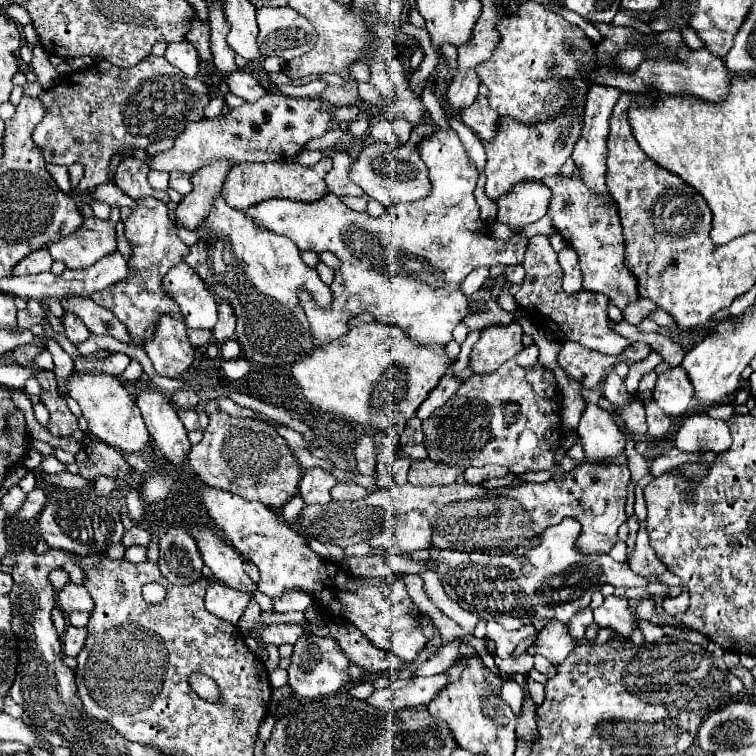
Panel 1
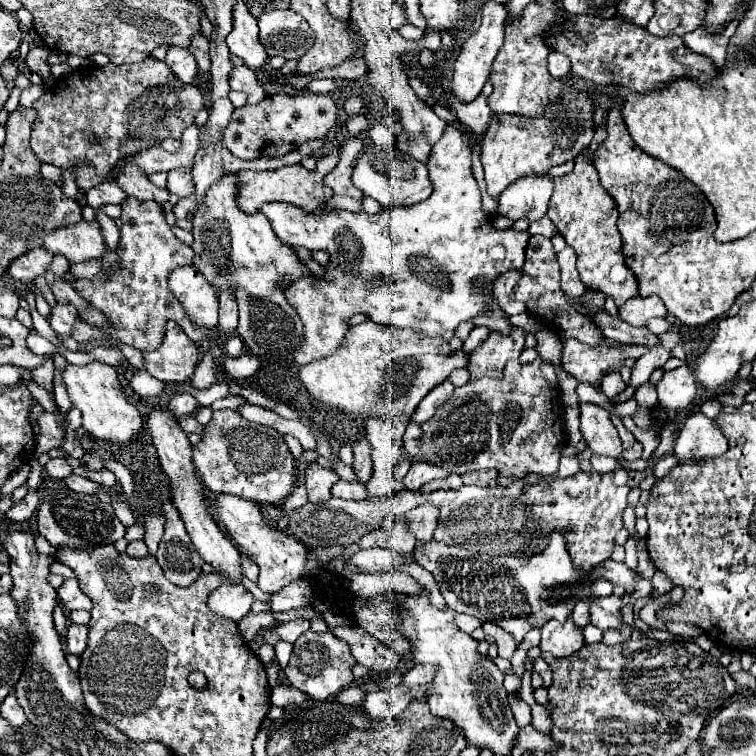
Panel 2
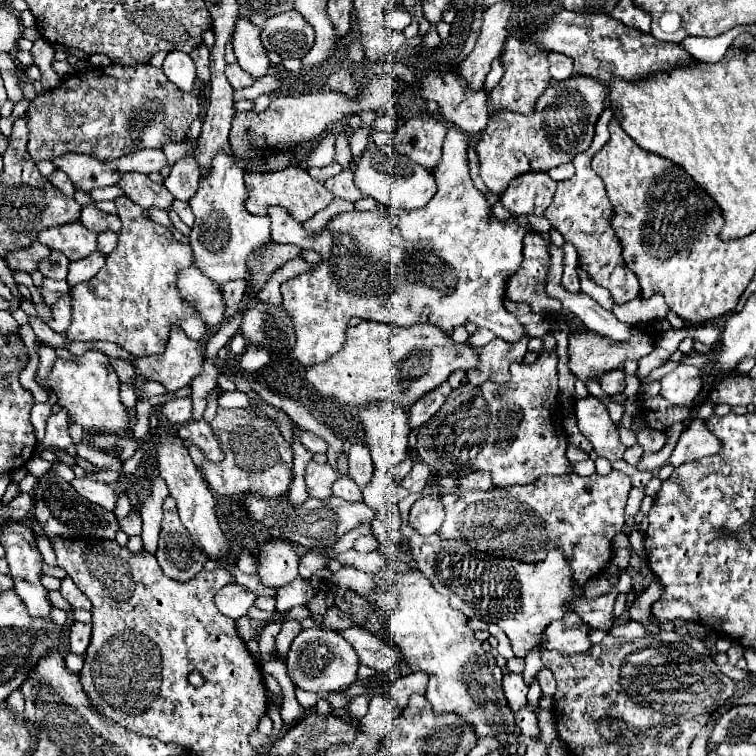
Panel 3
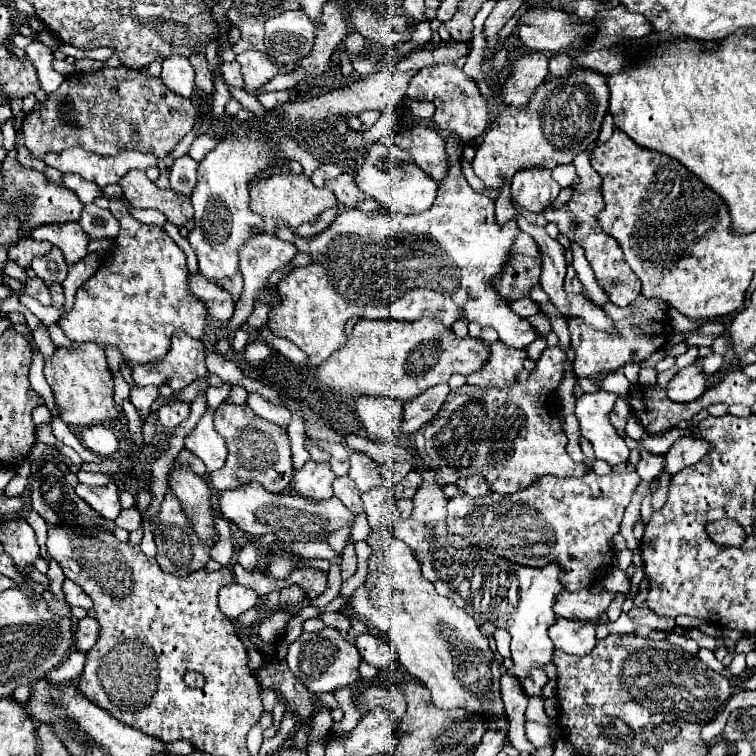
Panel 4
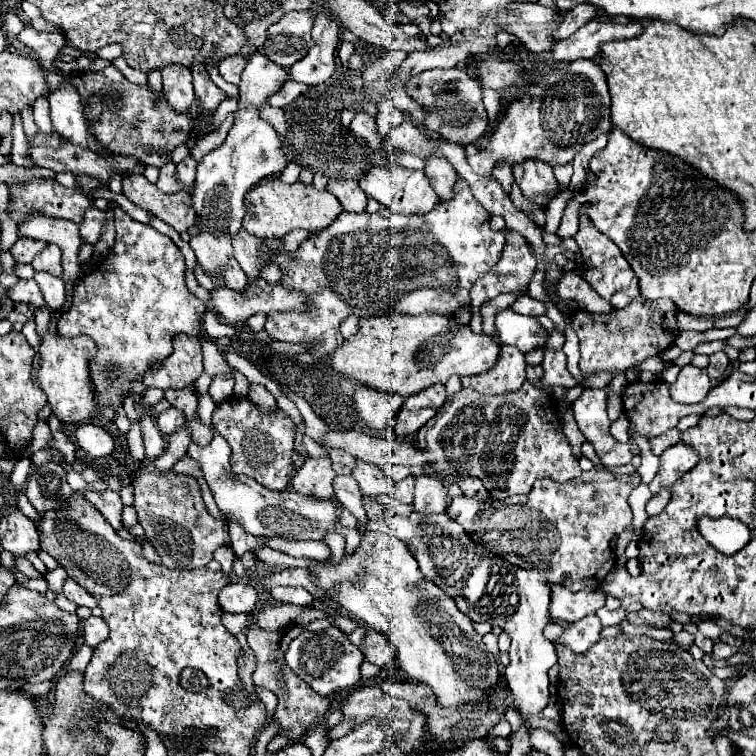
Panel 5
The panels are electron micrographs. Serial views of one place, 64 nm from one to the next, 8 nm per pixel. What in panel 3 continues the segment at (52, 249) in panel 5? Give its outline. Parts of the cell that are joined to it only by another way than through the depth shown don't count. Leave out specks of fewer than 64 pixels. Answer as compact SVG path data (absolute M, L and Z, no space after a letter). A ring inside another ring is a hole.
M52 252L48 262L42 262L40 266L40 272L46 276L46 278L54 278L54 280L66 280L66 274L68 274L68 258L60 252Z

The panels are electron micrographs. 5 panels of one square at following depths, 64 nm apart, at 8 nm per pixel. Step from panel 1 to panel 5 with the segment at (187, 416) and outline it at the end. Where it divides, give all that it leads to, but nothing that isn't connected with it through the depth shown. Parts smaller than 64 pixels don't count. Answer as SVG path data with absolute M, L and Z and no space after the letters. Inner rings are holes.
M204 394L198 402L198 416L200 416L200 422L206 424L206 426L212 426L212 410L214 410L214 402L208 394ZM212 430L212 440L206 446L190 442L188 454L200 462L204 478L214 494L214 500L220 512L238 522L248 534L254 536L282 536L286 540L324 540L324 536L334 530L334 524L340 520L340 504L334 500L316 500L302 498L294 492L272 492L258 484L250 476L236 476L230 472L230 446L228 442ZM242 480L242 484L238 484Z

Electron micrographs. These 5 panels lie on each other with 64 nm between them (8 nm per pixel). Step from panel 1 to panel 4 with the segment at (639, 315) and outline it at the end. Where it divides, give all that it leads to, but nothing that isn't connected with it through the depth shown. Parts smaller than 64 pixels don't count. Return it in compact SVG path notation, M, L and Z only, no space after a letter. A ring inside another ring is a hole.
M606 304L606 312L608 312L608 316L612 316L614 320L624 320L624 318L628 318L628 316L634 316L634 306L626 306L626 308L620 308L620 306L616 306L616 304Z

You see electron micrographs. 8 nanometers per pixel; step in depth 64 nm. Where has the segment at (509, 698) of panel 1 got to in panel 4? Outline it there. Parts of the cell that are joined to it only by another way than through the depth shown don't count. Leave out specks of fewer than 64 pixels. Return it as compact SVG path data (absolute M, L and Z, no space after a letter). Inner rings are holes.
M524 722L524 726L526 726L526 738L528 738L534 746L544 746L544 744L550 742L548 726L538 724L538 722Z

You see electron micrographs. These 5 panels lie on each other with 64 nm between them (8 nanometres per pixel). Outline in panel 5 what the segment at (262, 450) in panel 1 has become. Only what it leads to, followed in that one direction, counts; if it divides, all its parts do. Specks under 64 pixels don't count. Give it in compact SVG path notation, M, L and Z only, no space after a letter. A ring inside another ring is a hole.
M228 398L216 406L212 416L214 428L230 444L230 464L234 474L245 474L270 490L286 490L294 474L292 448L294 448L294 422L288 414L278 412L274 416L262 416L250 400Z

